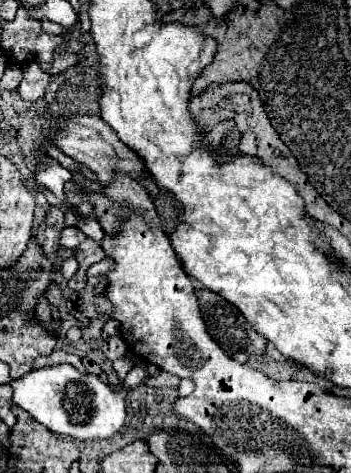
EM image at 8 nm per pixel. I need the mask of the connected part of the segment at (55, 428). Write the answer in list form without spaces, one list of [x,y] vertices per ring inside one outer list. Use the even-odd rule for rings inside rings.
[[[60,363],[44,369],[34,369],[12,381],[14,403],[28,411],[38,423],[56,435],[68,435],[80,441],[108,439],[124,425],[126,391],[110,391],[98,375],[80,373],[74,365]]]

